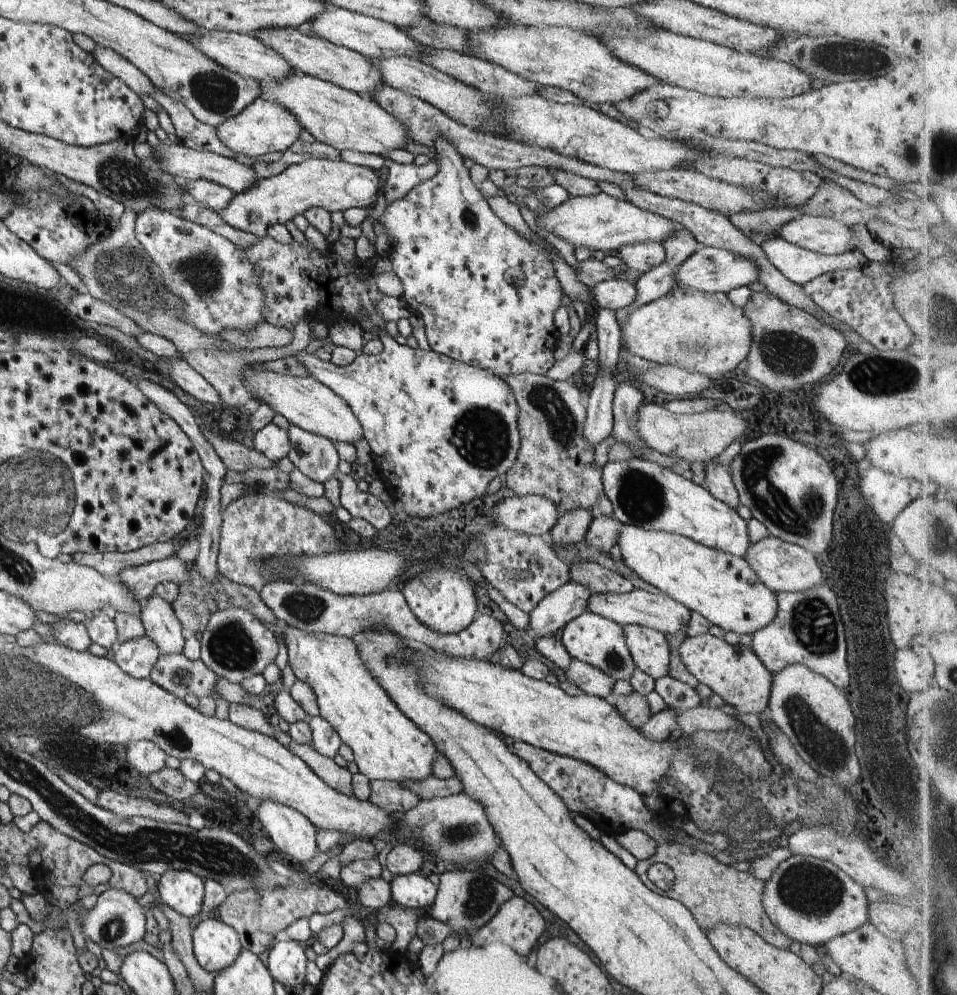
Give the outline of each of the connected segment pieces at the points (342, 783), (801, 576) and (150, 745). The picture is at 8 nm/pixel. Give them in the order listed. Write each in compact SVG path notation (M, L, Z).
M291 742L290 752L308 764L308 767L333 790L345 796L354 796L352 787L353 775L348 769L338 766L333 759L319 754L312 744L297 744Z
M774 536L762 538L756 544L750 544L746 550L744 559L750 568L756 572L758 579L774 593L778 592L804 592L818 584L822 584L822 572L818 568L818 562L814 560L814 554L802 546L782 541Z
M139 741L126 744L126 760L141 776L149 777L165 768L167 755L154 742Z

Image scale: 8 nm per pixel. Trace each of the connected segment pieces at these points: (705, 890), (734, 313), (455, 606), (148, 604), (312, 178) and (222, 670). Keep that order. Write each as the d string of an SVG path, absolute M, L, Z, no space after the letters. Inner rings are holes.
M662 843L656 846L656 854L651 858L637 861L635 868L640 880L647 886L652 887L654 892L663 894L685 904L698 921L700 928L707 932L716 923L722 922L727 925L736 925L740 928L750 928L758 937L767 944L778 949L790 951L794 939L783 934L772 922L764 910L764 890L766 882L754 878L749 872L738 872L730 865L720 863L714 856L690 848L681 843ZM656 862L668 864L675 872L675 881L672 889L662 891L653 886L648 879L648 868Z
M677 285L658 300L632 310L621 325L621 344L626 344L629 353L654 363L678 364L714 380L728 376L743 366L752 338L750 320L744 316L743 308L738 308L728 300L727 294L699 292Z
M426 570L405 582L403 596L418 622L440 634L458 634L468 628L478 615L478 604L466 572L452 570Z
M154 594L143 603L140 618L146 638L156 644L160 654L183 653L186 634L171 604Z
M310 158L291 165L277 176L258 179L246 192L234 194L228 206L217 214L237 230L258 237L268 236L269 227L284 225L296 216L304 215L310 208L324 208L328 213L344 213L350 208L370 208L375 204L379 191L384 191L384 186L386 179L378 175L378 170L355 166L342 160Z
M228 608L212 614L199 642L201 660L206 667L235 684L250 676L262 675L266 666L275 662L279 649L276 635L244 608Z

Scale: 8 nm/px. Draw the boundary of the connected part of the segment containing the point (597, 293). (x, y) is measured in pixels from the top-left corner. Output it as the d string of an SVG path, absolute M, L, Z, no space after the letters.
M625 279L604 280L591 290L598 308L620 310L630 306L636 298L636 286Z

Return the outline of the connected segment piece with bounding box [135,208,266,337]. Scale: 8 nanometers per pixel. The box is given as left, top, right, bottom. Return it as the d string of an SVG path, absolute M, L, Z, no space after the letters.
M146 208L146 212L140 212L136 215L135 224L135 236L139 244L142 244L146 254L158 267L157 281L161 279L162 284L166 286L166 290L172 292L174 296L178 296L181 303L182 320L192 324L194 328L198 328L200 332L204 332L206 336L219 337L220 332L224 332L226 329L238 330L252 330L256 324L262 324L266 320L264 318L264 292L260 288L260 274L254 270L254 264L250 262L250 258L246 256L244 249L237 248L230 240L227 240L224 236L219 236L217 233L212 232L208 228L201 226L200 224L192 223L184 218L181 218L178 213L173 213L168 210L162 210L162 208Z

